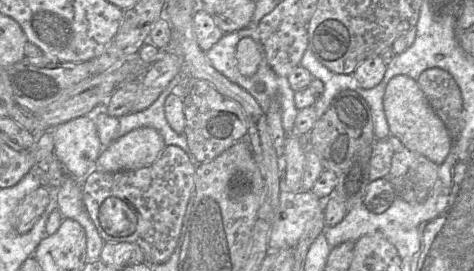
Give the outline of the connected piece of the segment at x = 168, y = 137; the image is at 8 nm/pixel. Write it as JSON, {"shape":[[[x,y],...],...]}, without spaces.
{"shape":[[[183,72],[177,74],[171,80],[165,90],[149,107],[121,116],[119,118],[117,131],[114,134],[114,141],[132,130],[143,127],[153,128],[161,135],[166,146],[175,145],[180,147],[185,153],[188,152],[192,164],[200,164],[191,153],[184,134],[173,131],[164,114],[164,102],[166,97],[171,92],[178,92],[181,85],[183,85]]]}

